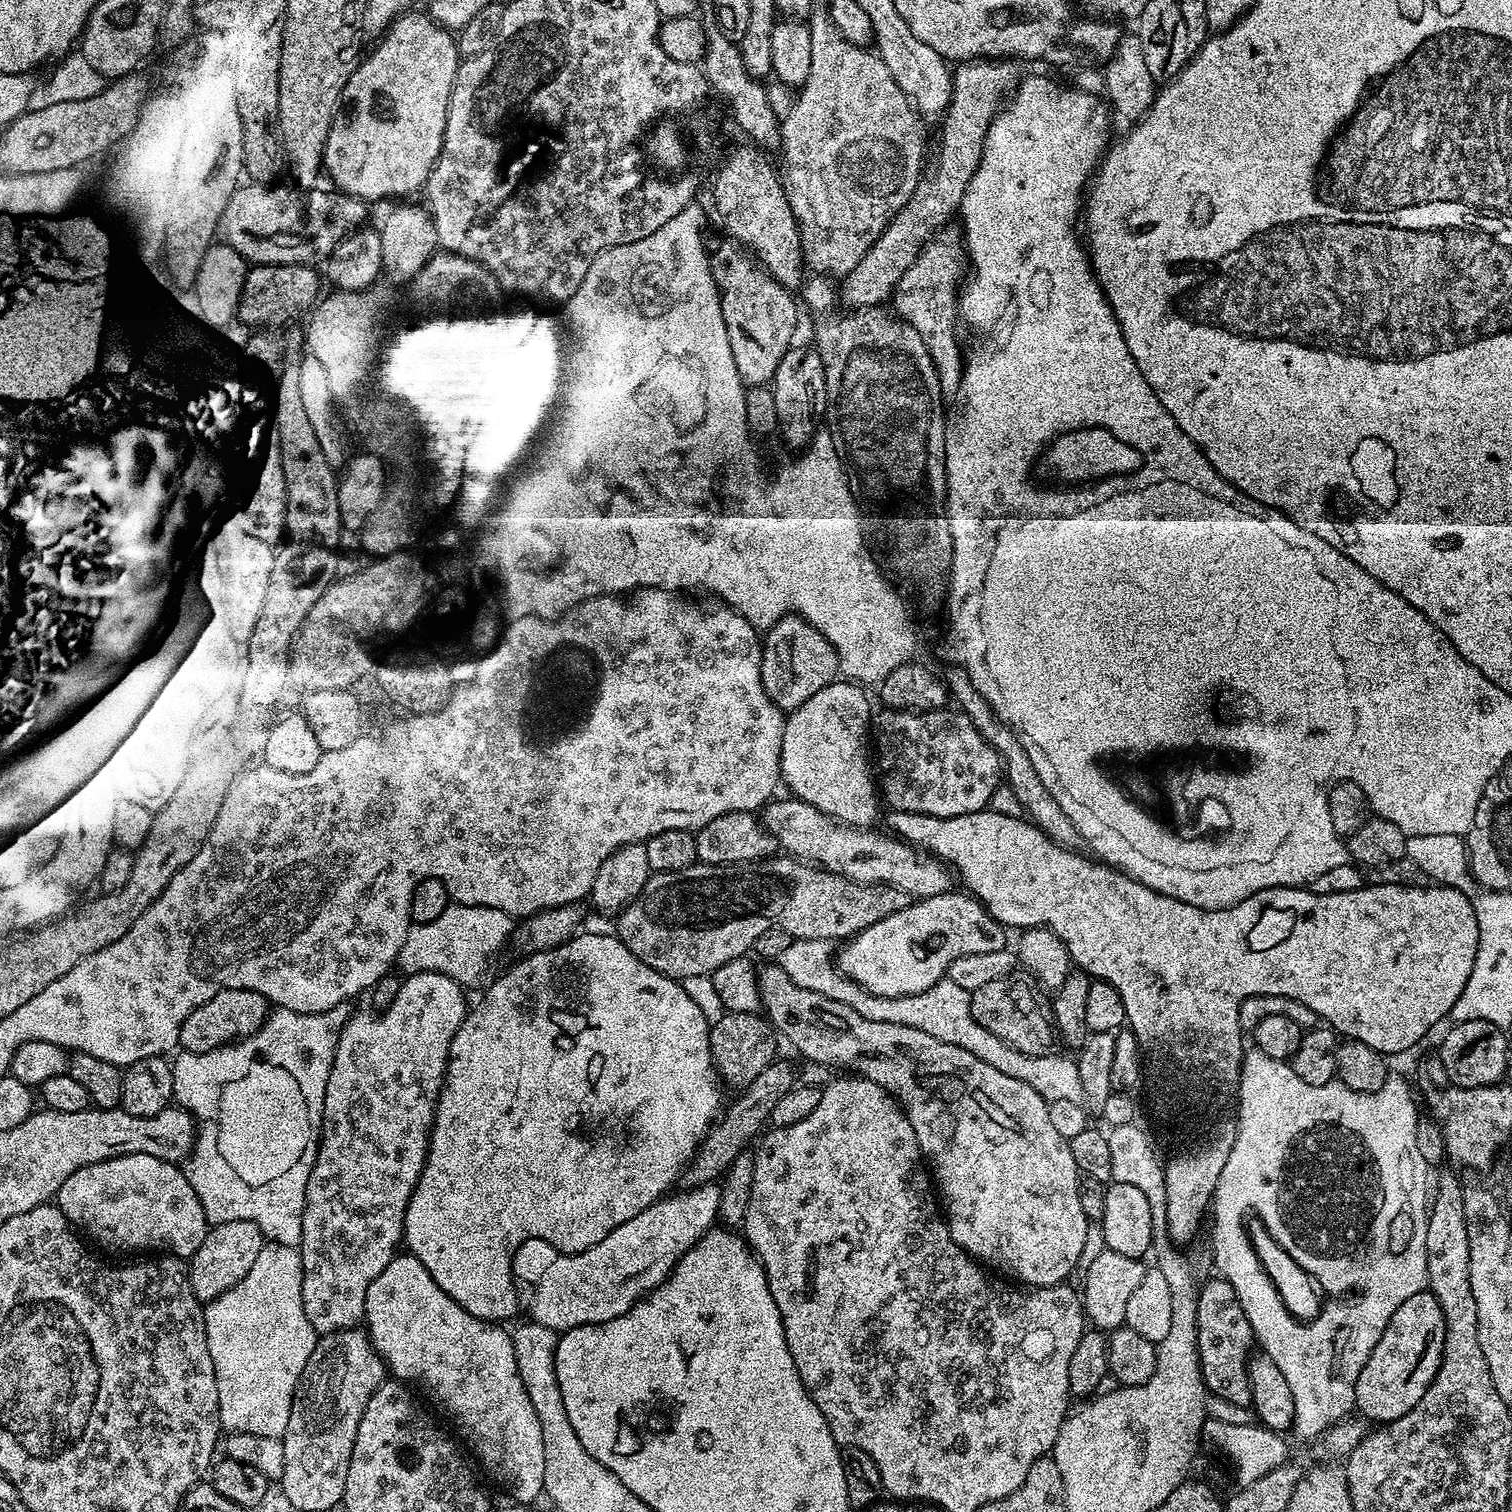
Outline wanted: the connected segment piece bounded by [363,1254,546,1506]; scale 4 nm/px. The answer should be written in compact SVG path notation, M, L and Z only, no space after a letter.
M397 1254L390 1262L390 1266L386 1266L386 1270L382 1270L382 1274L378 1274L378 1278L374 1278L374 1282L370 1282L370 1286L366 1290L363 1323L366 1325L368 1339L372 1341L376 1353L383 1358L387 1371L401 1382L421 1380L432 1391L433 1398L452 1415L453 1422L460 1427L465 1442L472 1447L472 1452L480 1459L481 1466L512 1495L511 1499L515 1503L531 1506L536 1499L541 1499L544 1491L544 1475L546 1474L546 1446L542 1446L542 1422L538 1422L534 1402L530 1402L530 1394L526 1394L522 1374L518 1374L518 1358L514 1354L509 1329L504 1329L507 1327L496 1322L479 1320L462 1306L458 1306L458 1302L454 1302L454 1298L450 1298L450 1294L446 1294L446 1290L442 1290L442 1286L438 1286L438 1282L434 1282L434 1278L430 1278L430 1270L426 1270L426 1266L422 1266L419 1258L411 1254Z

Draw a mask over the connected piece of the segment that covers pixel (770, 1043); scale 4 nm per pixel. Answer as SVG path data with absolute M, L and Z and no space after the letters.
M729 1012L708 1029L712 1060L716 1063L717 1073L725 1085L733 1084L736 1090L743 1090L772 1061L777 1059L777 1033L763 1015L756 1012Z

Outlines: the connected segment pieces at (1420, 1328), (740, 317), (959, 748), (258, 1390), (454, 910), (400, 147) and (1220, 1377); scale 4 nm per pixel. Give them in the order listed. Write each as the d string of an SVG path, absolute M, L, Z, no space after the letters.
M1430 1290L1406 1298L1406 1302L1394 1310L1394 1318L1390 1318L1386 1330L1382 1330L1378 1346L1374 1346L1370 1358L1366 1358L1366 1366L1362 1366L1362 1374L1358 1374L1355 1411L1360 1411L1365 1421L1380 1420L1376 1422L1385 1425L1414 1410L1438 1374L1445 1338L1446 1326L1438 1298L1434 1298Z
M723 238L716 244L716 249L711 249L710 263L712 266L712 277L716 282L716 288L720 291L720 305L722 306L722 318L726 322L726 334L730 338L730 350L734 353L734 362L732 367L738 370L738 374L744 379L745 385L767 385L778 370L778 362L782 362L782 358L788 352L788 349L793 347L794 340L792 335L796 332L796 300L791 291L785 288L771 275L767 267L745 245L731 238Z
M899 708L881 711L877 711L874 716L874 760L878 765L878 788L886 804L888 799L889 809L954 818L962 814L983 812L989 807L992 795L1002 784L1002 759L965 712L911 711Z
M266 1242L258 1253L258 1258L250 1268L250 1272L232 1289L226 1290L220 1297L203 1305L204 1329L206 1330L206 1342L210 1346L210 1362L214 1362L214 1378L218 1382L218 1410L220 1411L221 1425L229 1433L245 1432L246 1434L262 1434L263 1436L283 1437L286 1430L286 1422L290 1422L290 1406L292 1405L292 1395L300 1387L300 1375L310 1358L310 1354L315 1350L318 1343L318 1334L306 1318L306 1310L302 1306L302 1258L297 1249L290 1246L282 1246Z
M455 902L449 903L446 910L442 910L442 914L438 914L438 918L434 918L434 922L426 922L419 926L413 927L408 933L408 940L404 943L404 948L400 951L399 959L404 960L404 964L408 967L408 970L419 969L421 972L437 972L438 974L446 974L451 980L457 980L462 986L469 986L468 984L476 984L484 976L484 971L488 968L488 963L492 960L492 955L503 946L509 939L510 941L514 936L514 920L508 913L502 910L494 910L493 908L487 908L486 906L470 906L469 904L458 904Z
M409 10L397 16L383 35L384 41L356 65L354 74L344 87L344 105L328 135L323 171L332 175L336 183L333 185L339 191L365 202L396 202L401 198L415 197L412 195L419 188L421 191L432 177L444 145L448 107L462 63L460 46L457 37L449 29L436 23L431 15L424 13L423 16L416 11Z
M1222 1278L1208 1280L1199 1285L1196 1301L1196 1355L1200 1358L1200 1374L1204 1385L1217 1401L1236 1404L1239 1408L1248 1408L1252 1395L1248 1389L1248 1369L1246 1367L1250 1353L1254 1348L1252 1327L1236 1301L1234 1290Z

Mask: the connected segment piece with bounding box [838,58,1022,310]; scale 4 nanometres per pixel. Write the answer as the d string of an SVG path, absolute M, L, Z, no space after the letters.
M981 58L955 65L952 74L952 97L938 124L940 137L936 140L936 157L933 160L931 157L930 167L921 175L906 206L898 210L898 214L888 223L874 246L870 246L870 250L862 254L862 262L858 262L858 266L854 266L854 270L850 270L850 274L843 277L838 296L843 303L844 300L848 303L849 309L859 310L883 305L895 291L902 274L910 270L924 245L947 225L944 223L951 216L957 215L970 178L978 168L988 125L996 117L1005 99L1004 91L1008 87L1009 91L1022 79L1019 66L1021 67L1019 63L1008 58Z

